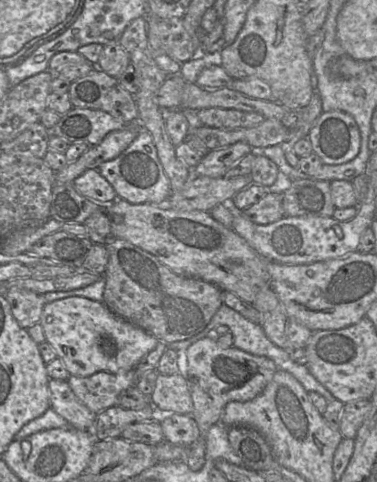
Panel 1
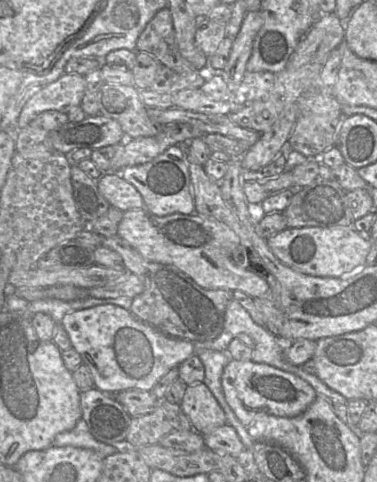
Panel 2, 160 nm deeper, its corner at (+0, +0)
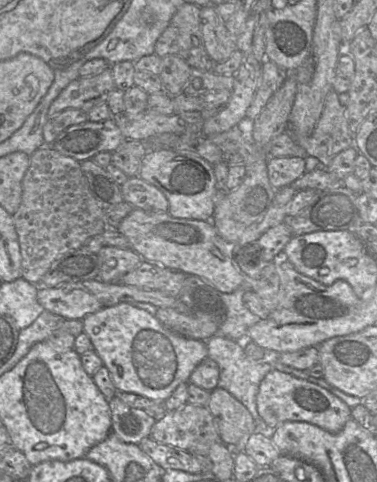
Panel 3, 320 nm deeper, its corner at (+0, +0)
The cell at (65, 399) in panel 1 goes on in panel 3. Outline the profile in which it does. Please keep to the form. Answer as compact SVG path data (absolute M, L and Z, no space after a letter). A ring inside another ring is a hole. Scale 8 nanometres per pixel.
M117 395L109 400L111 434L125 443L139 444L149 438L156 418L142 409L134 408Z

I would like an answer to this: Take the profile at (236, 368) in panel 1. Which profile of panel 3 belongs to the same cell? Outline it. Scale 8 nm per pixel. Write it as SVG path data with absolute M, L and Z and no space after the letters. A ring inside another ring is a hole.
M277 369L268 372L261 381L256 406L259 417L271 428L287 421L304 421L337 433L352 419L351 407L339 397L317 384Z

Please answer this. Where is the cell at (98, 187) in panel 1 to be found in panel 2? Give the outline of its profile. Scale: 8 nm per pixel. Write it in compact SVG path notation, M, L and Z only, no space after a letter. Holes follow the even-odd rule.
M103 174L98 180L99 192L111 207L123 212L131 209L145 209L145 203L139 191L117 174Z

